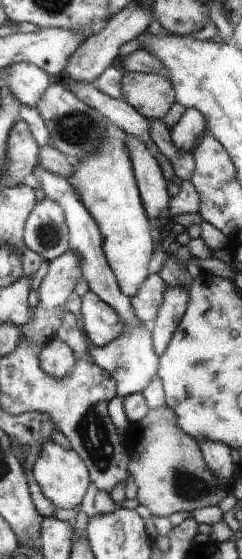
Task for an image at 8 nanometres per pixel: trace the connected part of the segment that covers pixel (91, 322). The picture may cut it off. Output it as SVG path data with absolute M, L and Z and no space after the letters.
M91 290L82 295L82 321L85 335L95 346L106 346L123 332L119 315Z

